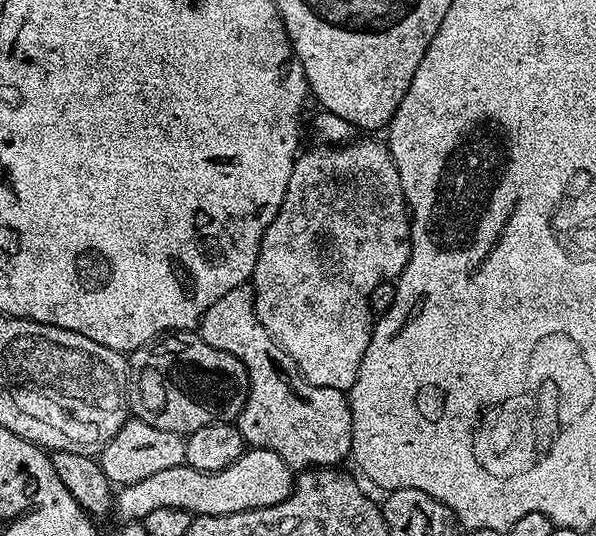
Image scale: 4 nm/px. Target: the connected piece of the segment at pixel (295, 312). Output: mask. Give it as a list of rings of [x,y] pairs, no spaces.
[[[376,137],[353,138],[343,145],[316,145],[313,151],[305,150],[297,154],[296,164],[290,173],[290,185],[286,189],[286,197],[266,233],[262,237],[262,245],[258,253],[256,268],[250,280],[256,291],[256,312],[258,321],[270,333],[270,337],[291,357],[294,365],[304,374],[304,379],[319,387],[338,389],[345,393],[351,391],[358,377],[358,369],[362,365],[362,357],[366,357],[366,345],[370,345],[370,337],[374,326],[374,312],[370,305],[370,297],[378,285],[395,280],[404,272],[406,261],[410,257],[410,212],[408,202],[402,193],[402,181],[398,177],[398,169],[394,165],[392,155],[388,152],[387,142],[376,140]]]

